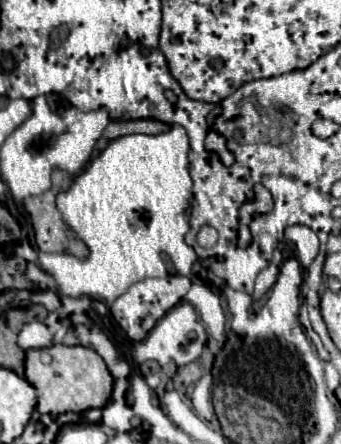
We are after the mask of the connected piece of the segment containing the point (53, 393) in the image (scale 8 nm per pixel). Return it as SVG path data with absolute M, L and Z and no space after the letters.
M49 346L25 352L25 380L37 390L39 414L63 414L85 412L91 408L103 408L111 398L113 378L103 358L85 346Z

